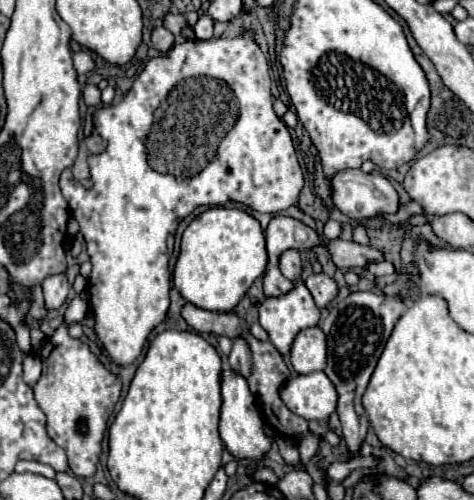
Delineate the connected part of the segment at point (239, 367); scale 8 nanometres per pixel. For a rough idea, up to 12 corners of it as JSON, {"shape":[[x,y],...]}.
{"shape":[[244,337],[232,341],[228,361],[234,371],[250,375],[250,347]]}

